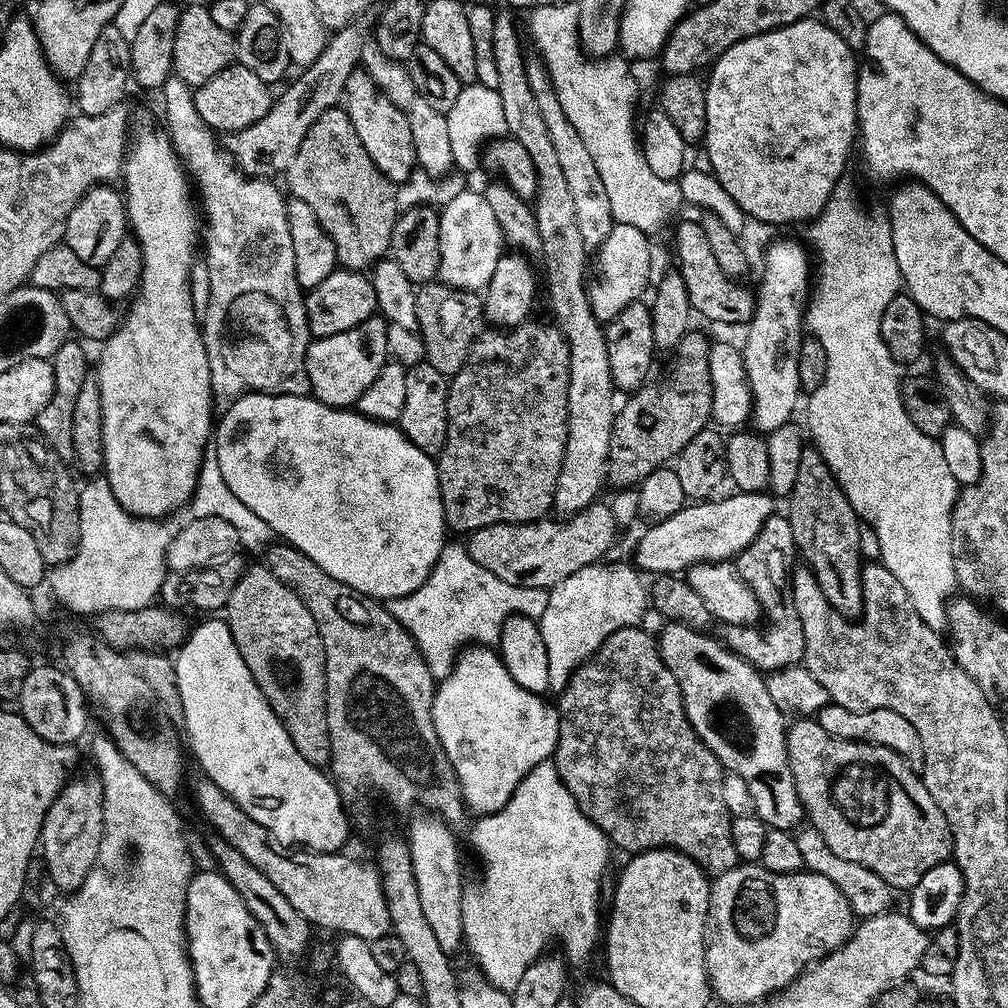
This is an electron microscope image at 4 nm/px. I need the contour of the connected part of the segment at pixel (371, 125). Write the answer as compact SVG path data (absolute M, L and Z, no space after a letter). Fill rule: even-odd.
M363 70L352 72L346 80L342 104L350 122L354 122L354 130L358 138L362 138L362 146L366 146L366 154L370 154L374 166L378 166L378 170L382 170L382 174L386 174L393 184L403 186L411 178L412 171L416 172L418 168L408 112L394 106L394 102L390 102L390 98L378 90L374 78Z

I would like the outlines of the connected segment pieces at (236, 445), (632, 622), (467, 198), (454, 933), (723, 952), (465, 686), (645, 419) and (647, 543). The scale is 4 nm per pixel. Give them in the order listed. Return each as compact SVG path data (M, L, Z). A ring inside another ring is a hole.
M252 390L245 395L235 397L231 403L232 405L225 410L224 417L221 420L219 417L214 428L214 451L218 458L218 467L222 469L222 478L226 478L226 486L230 486L230 490L234 490L236 497L245 506L250 506L250 510L254 510L258 518L268 523L281 541L291 544L302 554L306 554L306 558L310 558L310 562L326 570L330 578L379 602L397 600L399 596L418 590L418 586L426 582L438 554L444 549L446 543L444 507L440 501L436 460L429 453L418 450L418 446L411 444L395 423L369 420L367 416L361 416L355 410L331 408L311 395L278 396Z
M606 562L583 567L569 578L564 578L558 586L549 589L546 610L538 621L543 642L546 645L547 661L549 663L549 689L554 692L563 691L580 665L588 660L604 644L606 638L618 629L639 627L650 606L650 596L646 584L638 576L639 571L633 565L610 564Z
M467 190L440 212L440 271L438 280L466 294L476 294L487 288L506 245L500 232L498 218L490 211L490 202L479 192Z
M435 814L416 816L412 826L406 831L406 839L411 850L415 881L426 922L434 932L434 938L446 954L453 954L464 942L462 902L466 878L462 876L460 850L453 825L447 824Z
M740 862L736 867L726 870L721 876L715 877L711 881L712 903L710 905L710 939L706 944L706 959L708 961L708 983L711 991L720 1000L725 1000L728 1004L739 1004L745 1006L748 1003L754 1003L757 1000L767 1000L769 996L783 992L788 985L793 984L798 979L801 972L810 964L815 964L817 960L821 960L827 956L829 952L833 952L835 948L840 948L847 942L851 936L854 927L854 913L851 906L848 905L848 899L842 894L842 890L838 890L838 886L834 886L834 882L830 882L830 878L826 878L817 872L809 872L801 870L799 872L791 872L790 874L778 874L774 870L766 870L763 864L759 862Z
M469 646L456 657L456 665L445 680L436 685L436 696L432 700L432 721L454 766L454 774L464 795L464 806L477 817L493 816L501 812L518 790L518 786L539 764L549 763L556 755L556 743L560 733L561 713L555 703L547 704L539 692L531 692L510 676L499 651L488 646Z
M696 330L689 331L682 341L688 347L688 356L676 364L669 380L664 380L660 388L645 386L637 388L635 393L615 413L612 426L612 444L614 451L607 470L609 481L622 484L618 486L636 486L653 472L655 468L665 467L675 461L676 455L703 428L709 427L712 420L712 379L710 378L710 340Z
M737 491L736 496L729 500L709 499L707 502L688 502L685 503L678 514L674 514L665 520L657 520L644 532L644 537L636 544L635 567L651 574L680 574L701 562L728 562L740 555L740 551L762 530L762 526L774 514L772 508L773 497L764 492L742 492Z

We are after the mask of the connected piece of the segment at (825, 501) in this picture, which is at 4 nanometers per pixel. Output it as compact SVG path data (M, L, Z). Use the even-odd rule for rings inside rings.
M805 447L800 453L800 467L796 469L796 482L792 486L788 502L786 515L794 530L796 551L801 557L804 555L803 563L811 568L820 589L842 615L849 618L859 617L864 611L864 582L860 555L860 525L862 521L840 488L840 483L836 481L832 469L828 467L828 463L820 456L815 447Z

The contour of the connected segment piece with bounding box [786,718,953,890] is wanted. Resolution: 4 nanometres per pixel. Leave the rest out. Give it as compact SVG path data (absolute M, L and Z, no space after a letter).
M800 718L795 722L797 724L793 728L791 725L787 729L786 735L788 738L788 761L794 774L796 789L804 804L807 817L810 819L811 827L816 828L818 834L822 834L822 838L826 838L826 846L830 846L830 850L834 850L834 854L838 854L850 862L858 862L862 866L866 866L866 870L874 870L874 874L878 874L878 878L886 881L893 890L912 889L920 881L922 874L926 874L926 870L945 863L953 855L952 827L948 824L946 814L940 809L938 802L934 802L930 790L926 790L917 769L909 764L903 756L899 756L897 752L886 746L863 744L861 740L844 740L840 736L833 736L831 732L822 730L819 719L816 718Z

